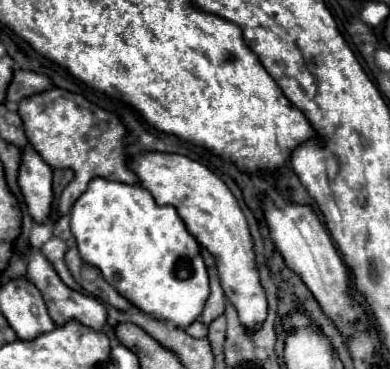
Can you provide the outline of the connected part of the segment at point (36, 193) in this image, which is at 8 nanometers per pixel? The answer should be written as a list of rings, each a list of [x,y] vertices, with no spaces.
[[[31,145],[23,151],[23,161],[19,169],[19,187],[25,197],[29,215],[37,223],[49,223],[51,203],[53,203],[53,169],[31,149]]]

